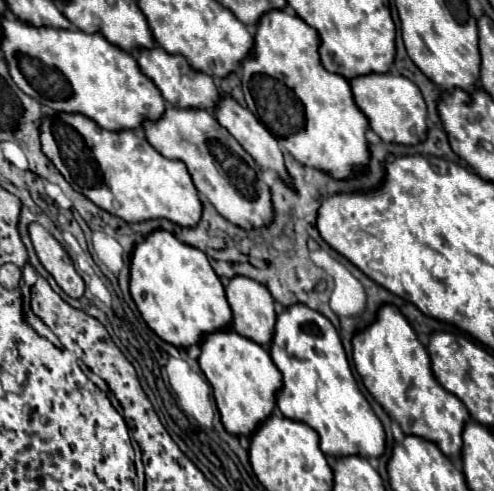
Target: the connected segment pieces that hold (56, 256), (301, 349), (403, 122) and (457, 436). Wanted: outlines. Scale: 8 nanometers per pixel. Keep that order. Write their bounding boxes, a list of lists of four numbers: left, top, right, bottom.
[[29,223,85,299],[269,305,385,457],[349,73,427,145],[353,303,469,459]]

